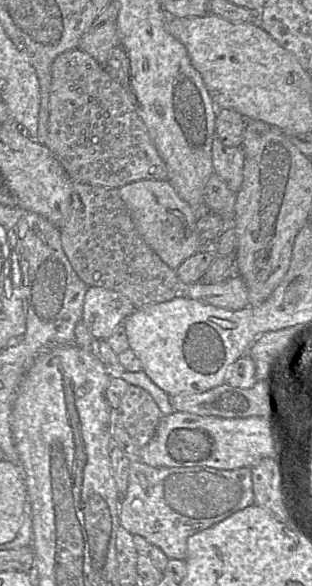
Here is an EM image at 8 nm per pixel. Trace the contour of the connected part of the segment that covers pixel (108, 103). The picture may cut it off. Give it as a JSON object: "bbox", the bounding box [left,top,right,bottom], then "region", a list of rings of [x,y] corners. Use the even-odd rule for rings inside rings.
{"bbox":[43,51,167,189],"region":[[[65,51],[53,61],[49,110],[48,136],[43,145],[51,151],[73,181],[117,189],[139,180],[167,181],[166,165],[138,116],[125,86],[113,79],[85,51]]]}

